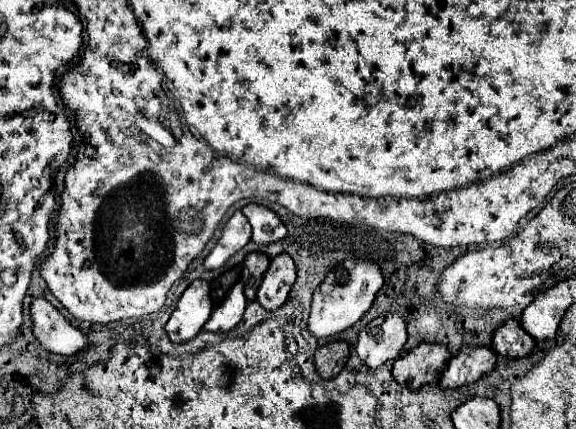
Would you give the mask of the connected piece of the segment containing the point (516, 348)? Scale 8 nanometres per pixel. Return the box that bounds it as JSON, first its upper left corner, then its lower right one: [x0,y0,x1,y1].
[492,320,536,358]

